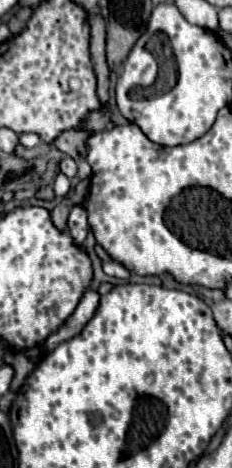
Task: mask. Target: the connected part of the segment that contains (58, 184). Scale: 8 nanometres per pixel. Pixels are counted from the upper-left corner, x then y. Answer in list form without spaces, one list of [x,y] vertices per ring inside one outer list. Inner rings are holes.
[[[59,174],[57,180],[55,180],[55,186],[53,186],[55,194],[57,194],[59,198],[65,198],[67,192],[69,192],[69,188],[71,188],[71,180],[69,180],[65,174]]]

